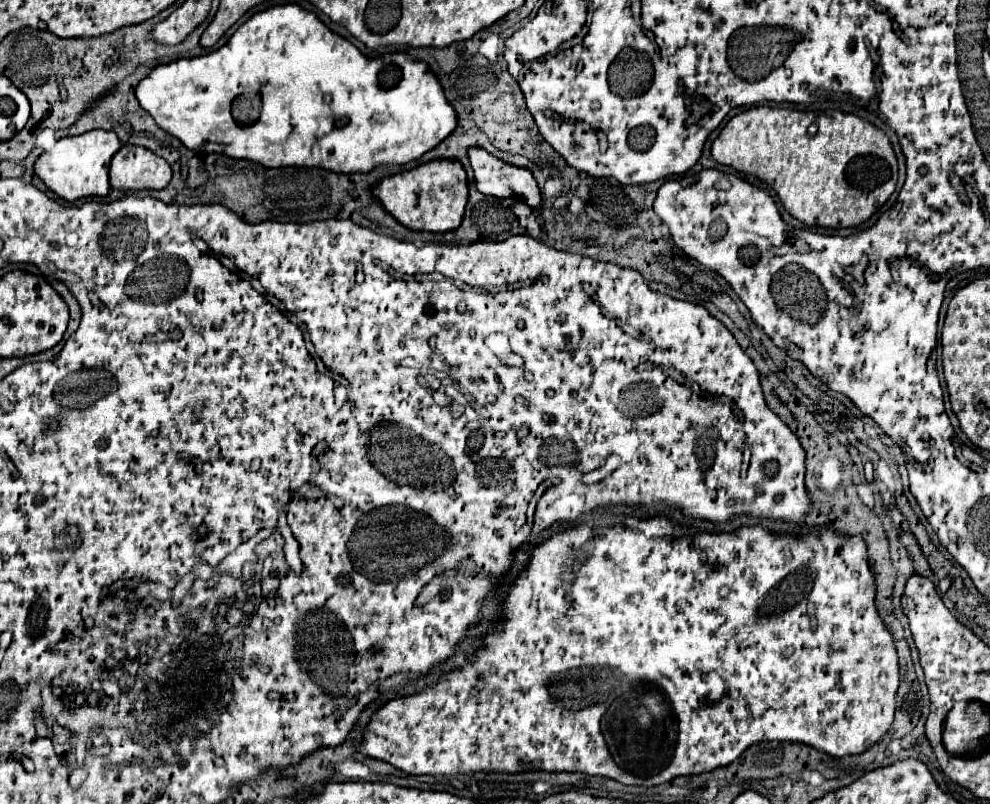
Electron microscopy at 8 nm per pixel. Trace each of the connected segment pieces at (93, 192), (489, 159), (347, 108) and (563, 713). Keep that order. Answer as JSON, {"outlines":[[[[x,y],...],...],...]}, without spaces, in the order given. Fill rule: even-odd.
{"outlines":[[[[105,130],[85,132],[81,136],[61,138],[51,152],[43,152],[35,162],[35,176],[53,190],[59,198],[75,202],[89,196],[107,196],[109,194],[109,164],[113,154],[121,148],[117,134]]],[[[469,148],[467,154],[475,172],[475,186],[479,192],[497,198],[517,196],[523,198],[523,202],[531,208],[539,208],[541,192],[533,174],[527,168],[511,166],[491,156],[483,148]]],[[[283,4],[283,6],[273,6],[269,10],[257,12],[253,14],[245,24],[241,24],[235,34],[227,40],[227,44],[223,44],[219,50],[211,52],[211,54],[203,54],[197,58],[181,58],[169,64],[161,64],[155,70],[151,70],[151,74],[147,78],[143,78],[135,90],[135,96],[141,104],[143,110],[147,110],[153,120],[157,122],[157,126],[161,126],[167,134],[179,138],[189,150],[197,152],[217,152],[217,154],[225,154],[237,160],[251,160],[251,162],[261,162],[263,166],[269,168],[287,168],[287,166],[295,166],[295,168],[325,168],[331,172],[341,172],[341,174],[367,174],[377,166],[383,164],[407,164],[411,160],[421,158],[425,152],[433,150],[435,146],[439,146],[457,126],[457,116],[455,110],[449,106],[443,88],[439,84],[439,80],[433,76],[433,72],[429,72],[425,62],[415,62],[405,54],[387,54],[381,60],[369,60],[367,56],[363,56],[351,42],[347,42],[345,38],[333,34],[313,12],[307,12],[303,8],[299,8],[297,4]],[[241,96],[253,96],[255,100],[255,108],[237,108],[235,100]]],[[[625,512],[619,515],[619,521],[611,528],[591,528],[591,524],[585,524],[559,532],[539,544],[533,550],[529,568],[521,572],[517,584],[511,586],[509,596],[503,600],[507,624],[497,632],[489,632],[483,648],[477,648],[475,656],[463,664],[459,672],[443,676],[443,680],[423,692],[391,700],[379,708],[365,728],[361,750],[367,756],[389,762],[407,774],[457,776],[489,770],[509,774],[545,770],[583,772],[637,786],[657,786],[677,776],[703,774],[729,766],[749,746],[759,742],[801,742],[835,758],[861,754],[889,732],[895,714],[895,692],[899,686],[895,640],[885,630],[873,600],[875,582],[869,572],[865,542],[861,538],[843,538],[827,528],[803,538],[775,536],[761,526],[741,528],[737,534],[711,536],[707,531],[689,528],[666,516],[648,517],[647,514]]]]}

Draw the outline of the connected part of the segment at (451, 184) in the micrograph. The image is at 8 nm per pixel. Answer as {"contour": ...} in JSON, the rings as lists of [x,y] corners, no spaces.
{"contour":[[[431,160],[413,170],[399,172],[395,176],[383,178],[373,194],[385,206],[389,214],[403,226],[411,230],[427,232],[449,232],[459,228],[465,204],[467,204],[467,176],[459,162],[455,160]]]}

